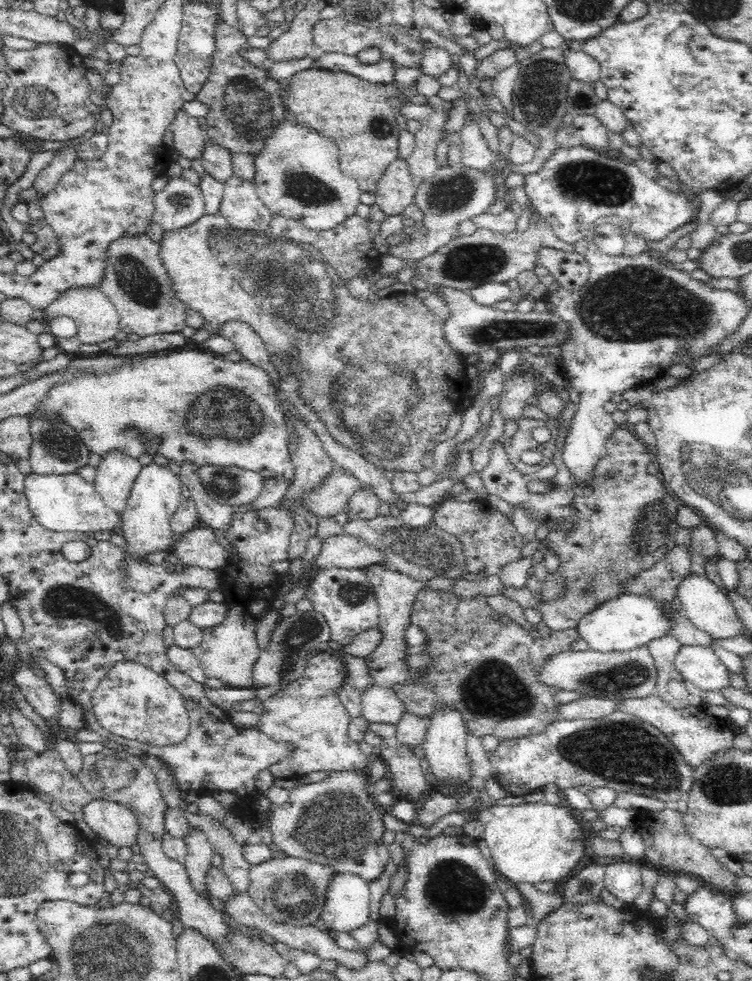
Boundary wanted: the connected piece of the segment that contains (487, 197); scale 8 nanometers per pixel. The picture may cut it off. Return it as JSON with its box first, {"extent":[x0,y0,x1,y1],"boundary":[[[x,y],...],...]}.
{"extent":[386,164,497,261],"boundary":[[[462,164],[439,167],[432,178],[419,182],[414,198],[414,205],[423,213],[419,227],[425,227],[429,231],[414,242],[390,246],[386,254],[418,261],[436,252],[448,241],[462,236],[458,233],[459,224],[482,216],[494,204],[497,196],[493,179],[494,177],[488,176],[484,170],[468,168]]]}

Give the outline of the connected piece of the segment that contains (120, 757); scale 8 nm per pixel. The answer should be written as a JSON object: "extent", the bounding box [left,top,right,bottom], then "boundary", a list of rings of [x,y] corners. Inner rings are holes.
{"extent":[77,742,235,944],"boundary":[[[77,742],[78,750],[83,756],[83,765],[77,779],[92,799],[114,801],[127,806],[136,815],[138,821],[138,846],[145,863],[147,873],[158,878],[161,886],[173,897],[175,912],[183,926],[198,930],[215,944],[226,939],[228,934],[235,932],[224,919],[222,911],[212,907],[210,901],[202,897],[192,881],[188,878],[185,866],[166,856],[163,845],[165,834],[165,814],[167,802],[161,795],[155,774],[146,766],[141,757],[131,755],[122,750],[109,752],[102,742]]]}

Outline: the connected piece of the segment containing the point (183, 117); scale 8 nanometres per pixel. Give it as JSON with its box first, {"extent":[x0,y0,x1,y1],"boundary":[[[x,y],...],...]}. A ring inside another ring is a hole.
{"extent":[169,108,207,161],"boundary":[[[180,108],[169,131],[174,135],[173,152],[190,159],[190,161],[202,158],[202,152],[206,148],[204,136],[207,134],[202,130],[196,118],[189,116]]]}

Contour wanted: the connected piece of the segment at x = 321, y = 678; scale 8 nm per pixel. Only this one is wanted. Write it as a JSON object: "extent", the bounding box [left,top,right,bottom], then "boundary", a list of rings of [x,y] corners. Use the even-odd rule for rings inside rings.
{"extent":[256,651,372,779],"boundary":[[[315,651],[308,659],[306,672],[304,671],[302,678],[290,682],[290,684],[279,690],[275,696],[268,698],[268,700],[262,703],[264,710],[259,714],[259,721],[256,727],[276,742],[287,743],[295,748],[293,753],[290,753],[280,762],[274,763],[267,768],[274,777],[298,779],[300,776],[304,776],[304,774],[320,772],[320,770],[328,772],[343,770],[358,771],[371,764],[372,756],[364,751],[360,751],[358,743],[348,737],[350,715],[348,715],[348,711],[346,711],[337,695],[337,690],[346,683],[344,681],[344,678],[347,676],[346,672],[347,670],[344,662],[342,662],[342,658],[336,658],[336,656],[324,653],[323,651]]]}

